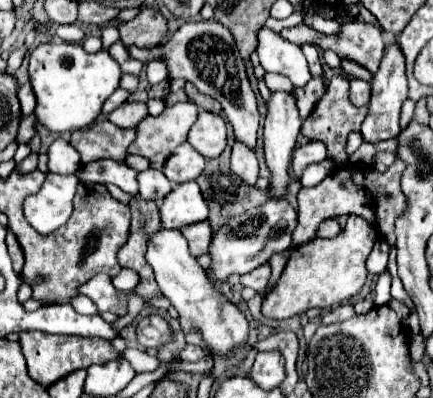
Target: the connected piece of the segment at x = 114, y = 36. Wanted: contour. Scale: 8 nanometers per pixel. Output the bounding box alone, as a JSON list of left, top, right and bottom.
[100,26,118,50]

